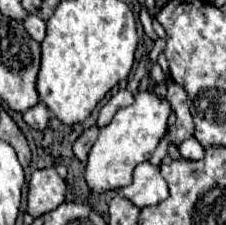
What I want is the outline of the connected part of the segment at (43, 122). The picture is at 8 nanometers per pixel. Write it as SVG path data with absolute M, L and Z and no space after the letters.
M37 103L35 107L27 109L23 113L23 121L31 127L31 129L39 129L39 131L45 131L47 129L47 121L49 121L49 111L43 103Z

